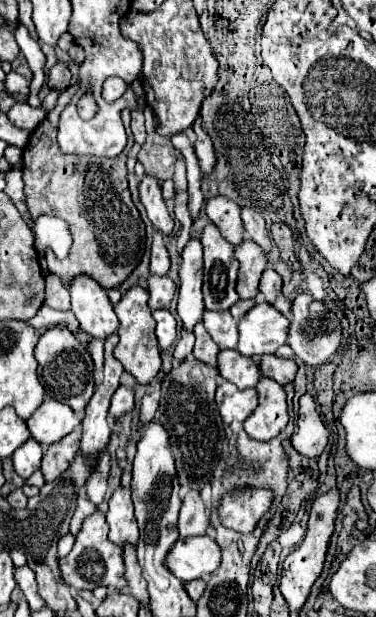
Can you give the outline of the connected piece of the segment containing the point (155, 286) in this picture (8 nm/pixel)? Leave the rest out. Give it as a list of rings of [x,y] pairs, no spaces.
[[[151,275],[149,277],[149,307],[151,309],[167,309],[177,293],[177,285],[169,277],[159,277]]]

